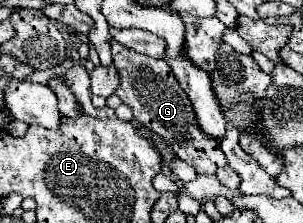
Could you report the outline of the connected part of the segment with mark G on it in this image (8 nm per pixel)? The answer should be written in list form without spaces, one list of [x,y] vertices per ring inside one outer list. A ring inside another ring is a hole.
[[[111,40],[111,50],[113,50],[113,64],[121,74],[121,84],[115,90],[115,94],[123,100],[123,104],[127,104],[133,110],[133,118],[141,126],[157,132],[175,152],[175,156],[191,164],[197,170],[197,174],[215,174],[217,168],[225,168],[227,158],[221,150],[221,142],[205,136],[197,128],[191,102],[187,100],[187,94],[175,80],[175,74],[171,72],[169,64],[165,60],[155,60],[135,50],[129,50],[115,40]]]

